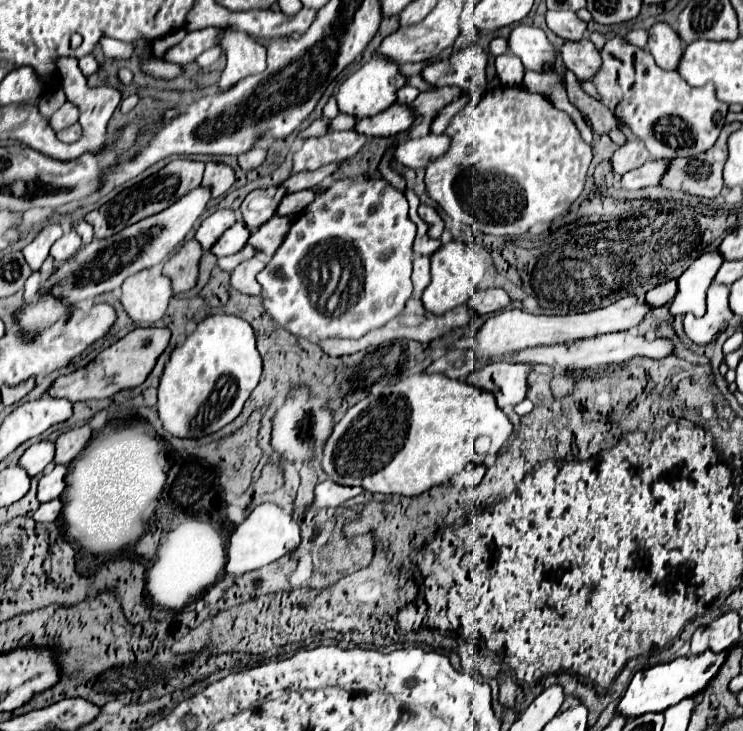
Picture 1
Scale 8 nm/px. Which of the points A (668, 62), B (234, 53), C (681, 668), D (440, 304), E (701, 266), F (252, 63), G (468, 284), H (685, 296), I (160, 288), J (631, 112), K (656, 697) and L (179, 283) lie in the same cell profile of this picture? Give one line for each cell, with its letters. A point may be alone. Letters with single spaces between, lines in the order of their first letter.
A
B F
C K
D G
E H
I
J
L

